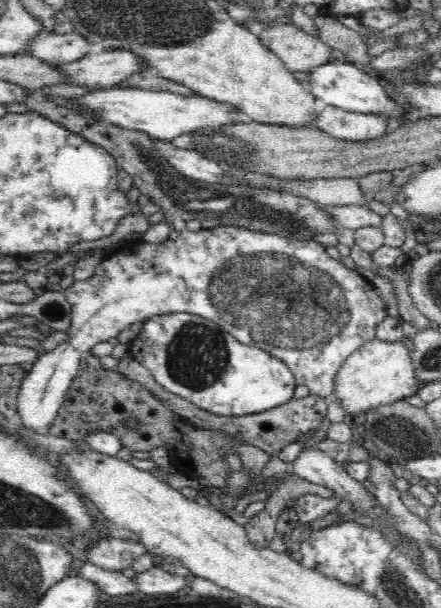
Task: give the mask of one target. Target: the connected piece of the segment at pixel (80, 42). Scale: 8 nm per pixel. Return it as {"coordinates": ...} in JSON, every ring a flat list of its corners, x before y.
{"coordinates":[[43,30,35,36,27,54,33,55,55,67,69,64,89,55,89,39,77,31,72,33,53,33]]}

